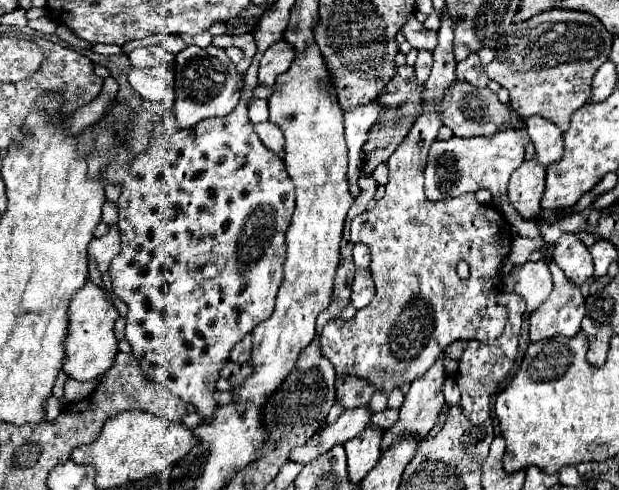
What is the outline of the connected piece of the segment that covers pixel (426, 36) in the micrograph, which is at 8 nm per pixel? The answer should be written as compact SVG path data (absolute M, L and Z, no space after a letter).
M410 17L408 25L404 25L404 33L406 33L406 41L414 47L414 49L428 49L434 51L438 45L436 39L436 31L428 31L422 23L418 23L416 17Z

